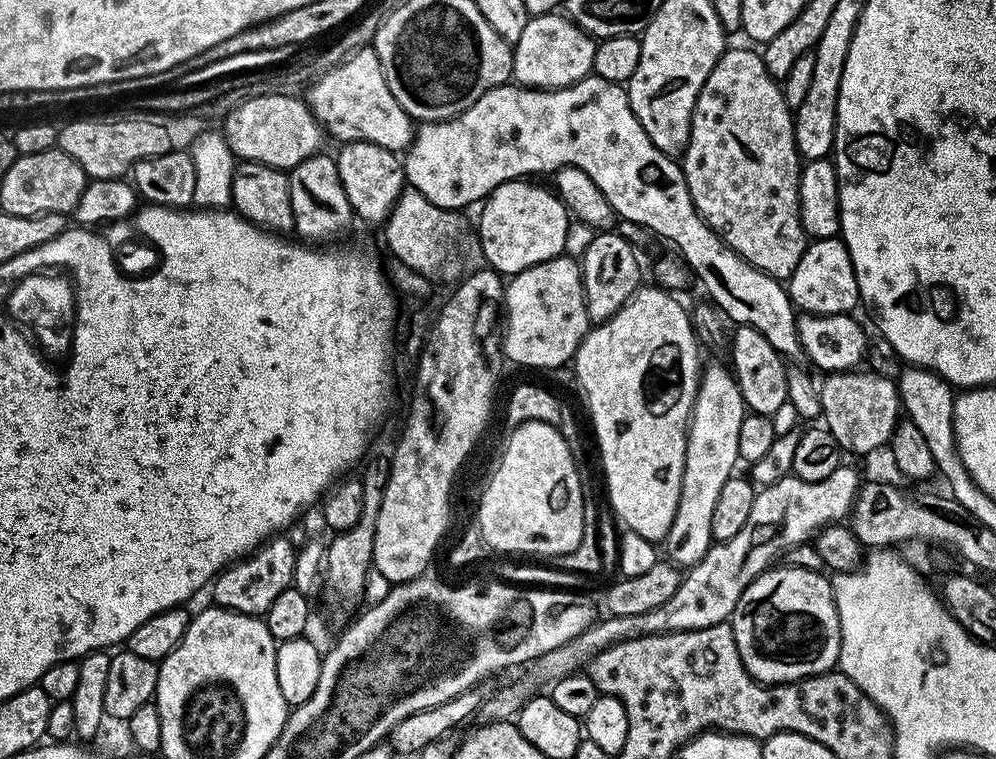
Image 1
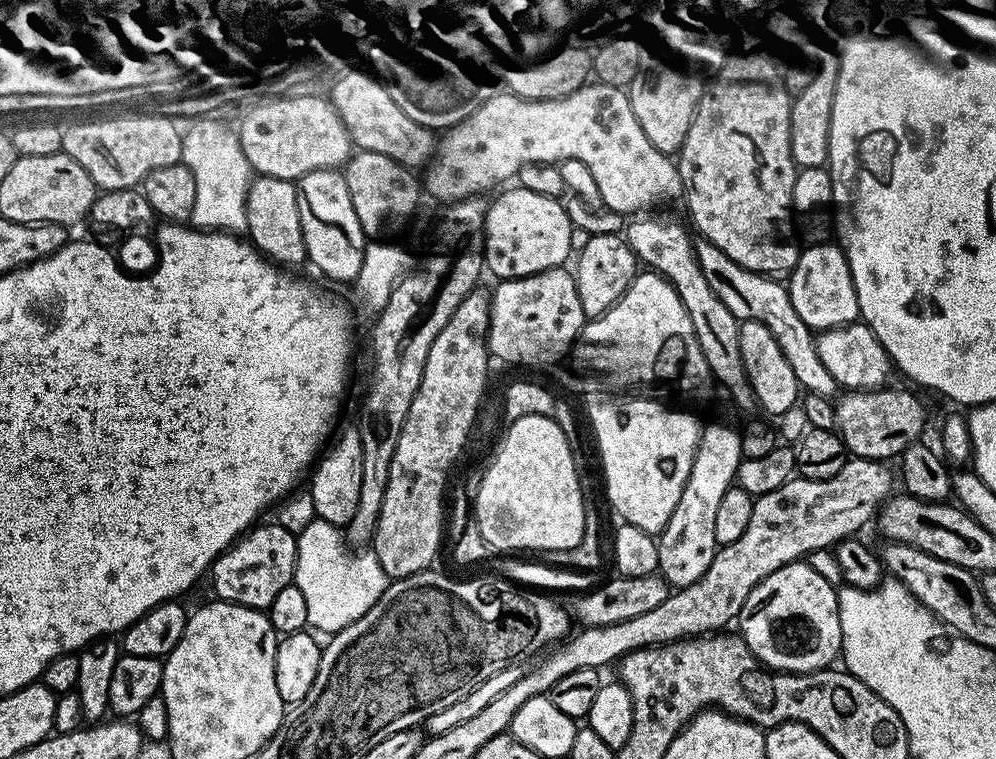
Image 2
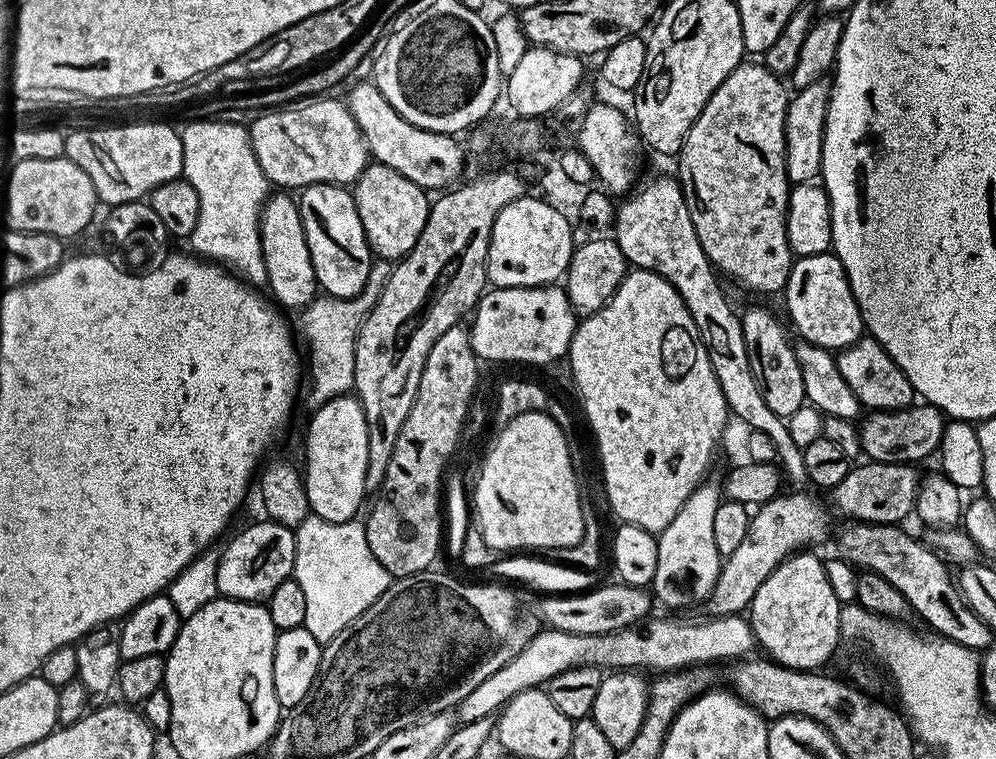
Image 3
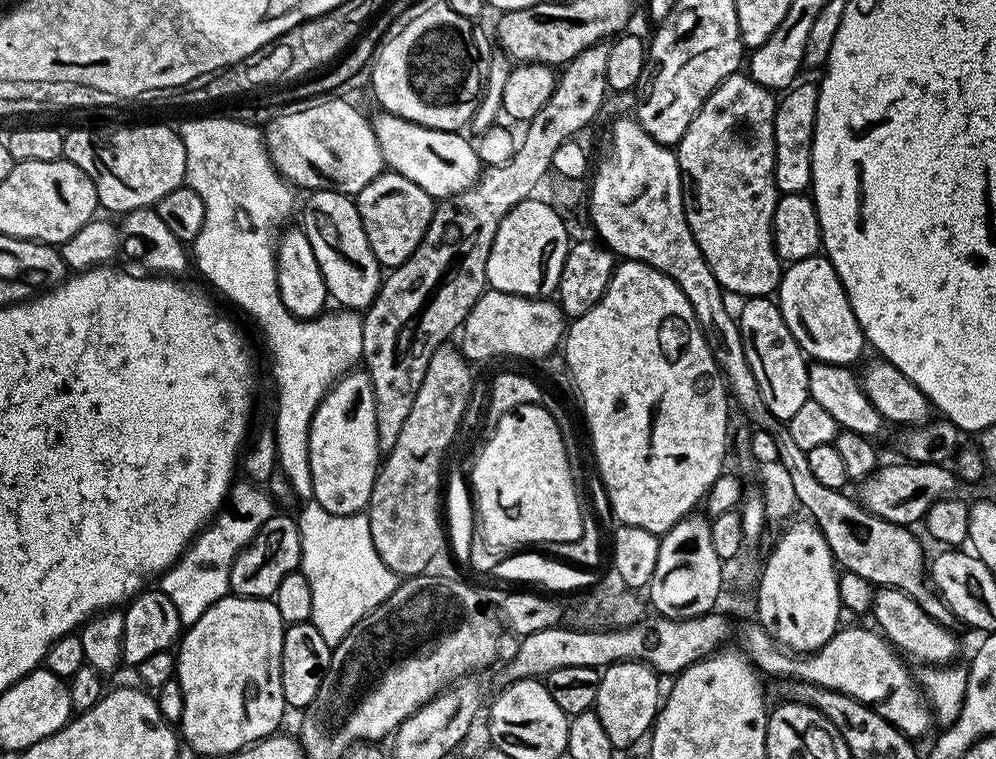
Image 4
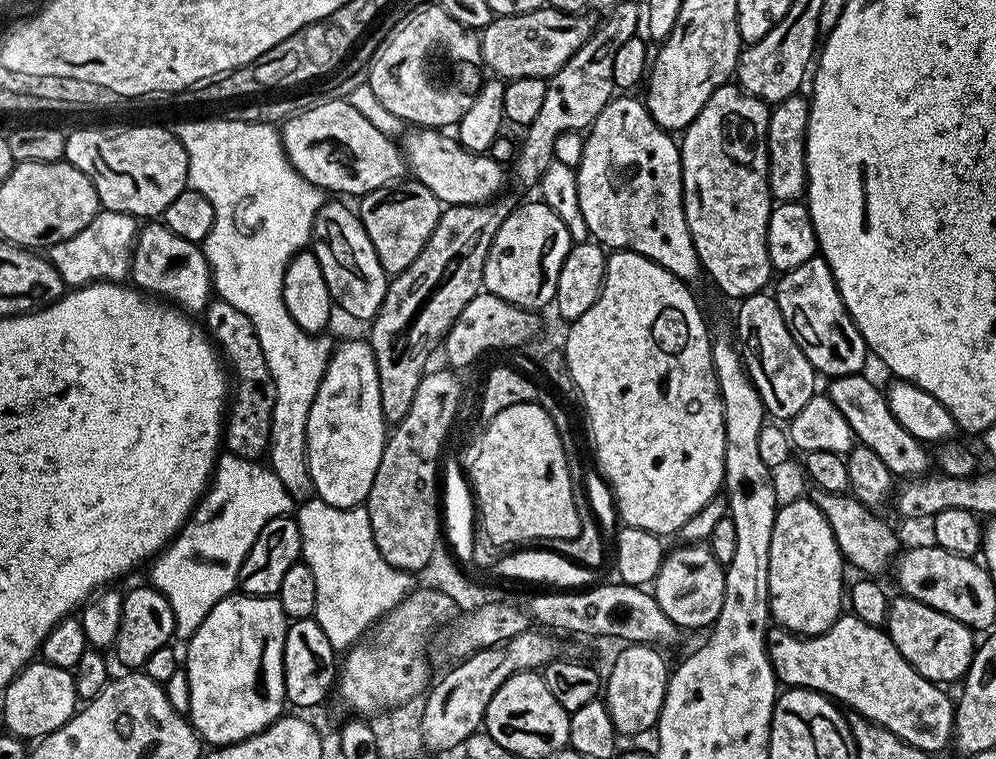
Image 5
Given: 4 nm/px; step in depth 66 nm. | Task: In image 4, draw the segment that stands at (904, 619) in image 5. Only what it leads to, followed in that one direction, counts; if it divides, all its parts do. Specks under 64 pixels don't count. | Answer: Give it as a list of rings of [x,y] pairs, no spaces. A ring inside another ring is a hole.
[[[880,588],[873,595],[871,619],[876,619],[875,627],[879,629],[885,640],[905,657],[913,656],[921,660],[924,666],[948,666],[956,656],[956,636],[949,625],[940,624],[912,596],[907,596],[897,588]]]

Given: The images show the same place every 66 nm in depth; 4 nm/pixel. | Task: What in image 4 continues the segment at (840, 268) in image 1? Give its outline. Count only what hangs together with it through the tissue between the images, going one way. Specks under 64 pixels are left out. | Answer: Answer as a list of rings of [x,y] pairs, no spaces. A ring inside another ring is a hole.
[[[822,254],[791,261],[783,269],[778,289],[780,313],[805,355],[817,363],[847,367],[855,365],[866,341],[848,295],[833,264]]]

